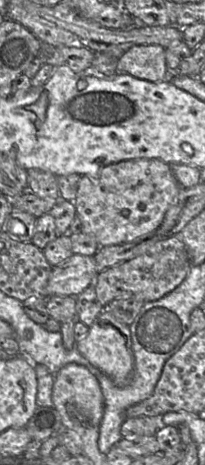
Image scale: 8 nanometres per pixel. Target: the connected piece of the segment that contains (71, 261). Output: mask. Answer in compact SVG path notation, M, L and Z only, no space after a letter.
M73 254L63 263L52 267L47 283L47 298L51 296L77 297L98 275L94 256Z

